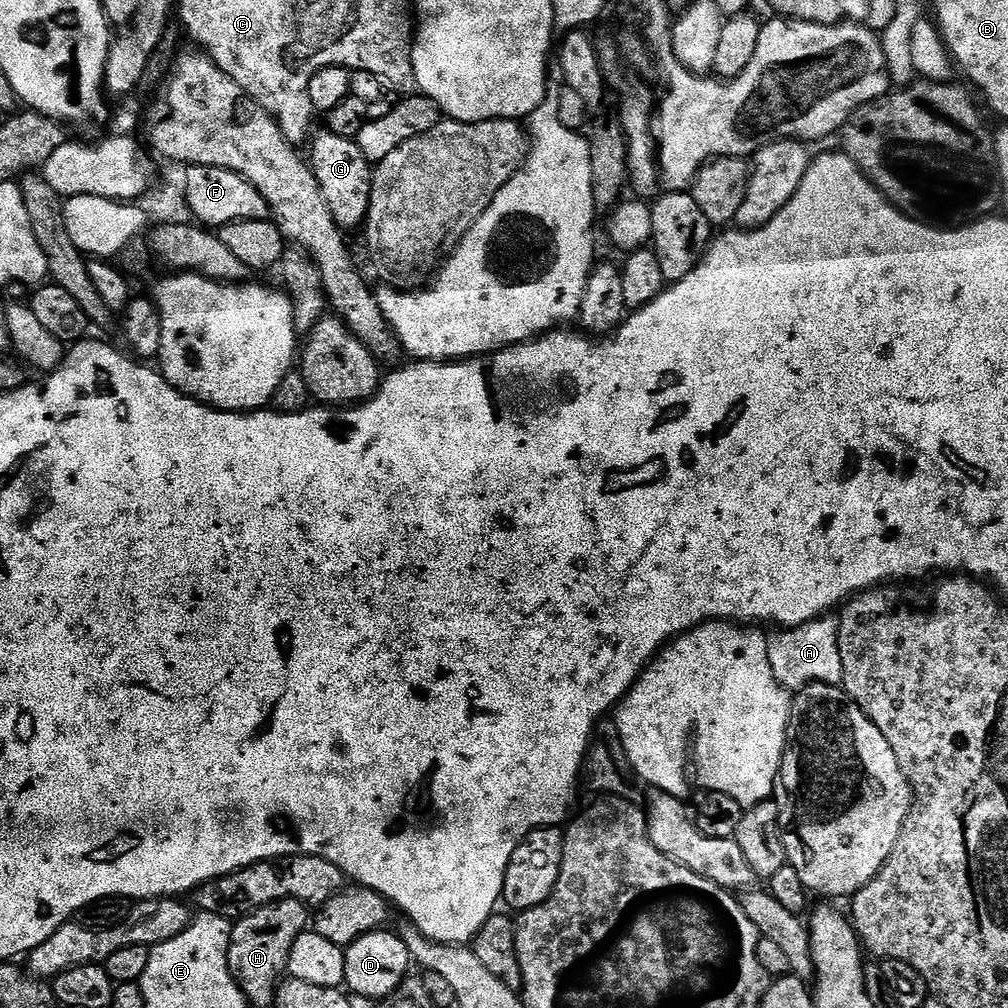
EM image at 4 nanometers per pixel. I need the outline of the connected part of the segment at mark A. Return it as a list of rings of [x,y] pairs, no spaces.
[[[835,615],[819,616],[817,620],[806,622],[797,628],[776,630],[768,636],[768,653],[770,654],[770,670],[774,670],[774,678],[789,693],[795,694],[800,689],[811,684],[839,684],[843,685],[844,671],[842,670],[842,650],[838,648],[838,630],[840,621]]]

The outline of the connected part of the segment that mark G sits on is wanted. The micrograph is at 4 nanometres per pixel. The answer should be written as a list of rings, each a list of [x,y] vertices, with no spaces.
[[[321,130],[315,136],[316,133],[310,140],[310,145],[312,144],[310,163],[314,178],[318,178],[322,198],[326,198],[326,206],[330,210],[330,215],[334,217],[334,222],[341,230],[359,229],[368,219],[373,165],[366,158],[366,154],[362,154],[355,140],[347,140],[327,130]]]

